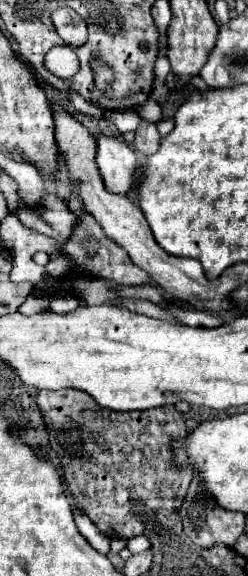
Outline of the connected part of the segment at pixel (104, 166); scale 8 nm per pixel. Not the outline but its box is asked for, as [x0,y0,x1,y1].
[98,135,136,193]

